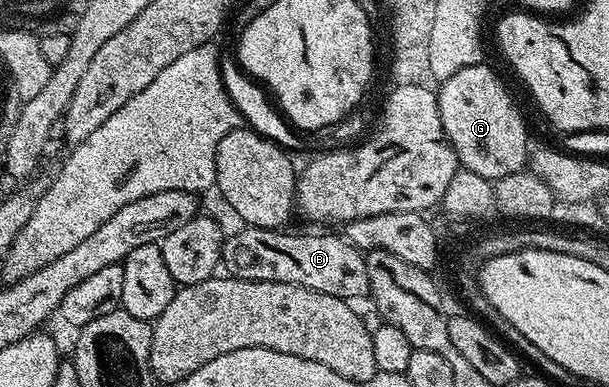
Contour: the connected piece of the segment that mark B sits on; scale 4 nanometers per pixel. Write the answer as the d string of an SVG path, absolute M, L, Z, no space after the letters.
M242 227L239 233L234 233L225 238L222 243L221 264L225 272L231 277L239 277L245 281L263 281L264 283L292 283L296 287L308 287L312 291L320 291L324 295L336 295L343 299L355 299L354 297L366 297L370 291L370 280L368 279L368 267L363 250L355 247L351 241L347 241L345 236L334 233L286 233L290 231L279 231L277 229L255 229L253 227Z

